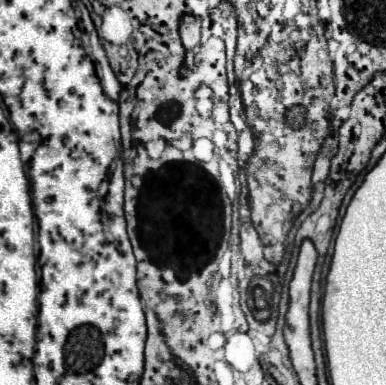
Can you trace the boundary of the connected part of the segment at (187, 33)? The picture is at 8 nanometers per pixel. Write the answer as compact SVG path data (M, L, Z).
M190 17L184 23L180 23L180 39L186 53L190 53L190 45L196 45L200 41L200 19Z

